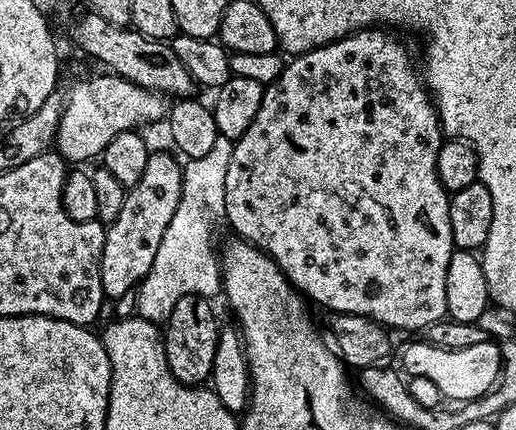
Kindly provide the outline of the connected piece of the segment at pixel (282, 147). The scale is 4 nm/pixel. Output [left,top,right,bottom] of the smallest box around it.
[225,28,455,332]

